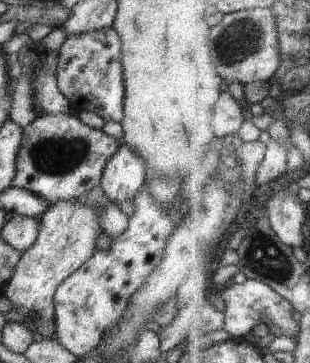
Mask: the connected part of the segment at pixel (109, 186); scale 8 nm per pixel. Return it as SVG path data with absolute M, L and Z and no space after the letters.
M120 141L117 150L106 160L98 185L106 198L118 205L133 200L145 182L144 160Z

